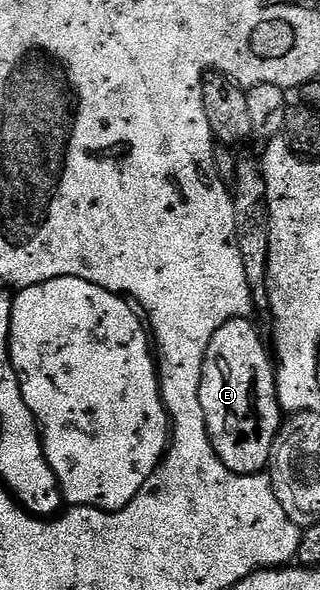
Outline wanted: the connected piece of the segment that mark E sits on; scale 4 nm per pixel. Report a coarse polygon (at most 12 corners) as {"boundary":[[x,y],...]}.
{"boundary":[[251,328],[207,345],[199,387],[213,453],[264,471],[283,420]]}

